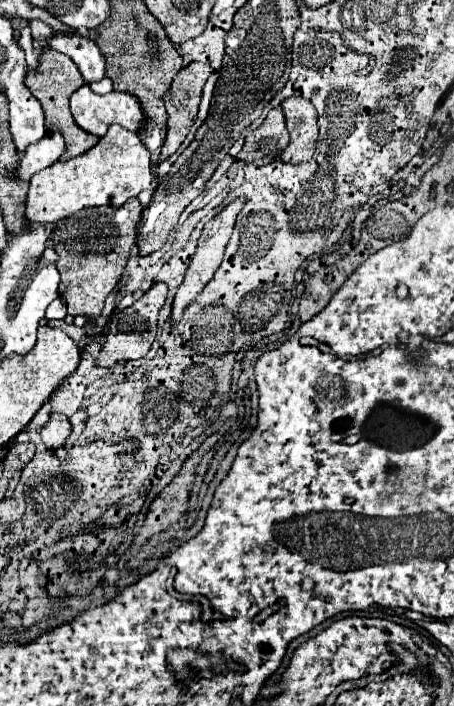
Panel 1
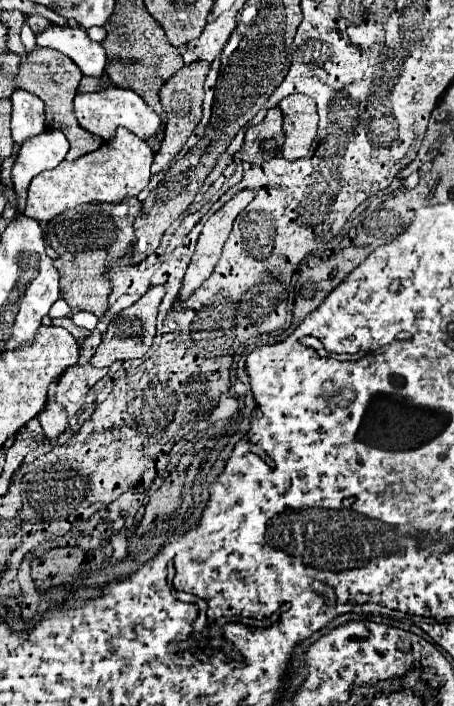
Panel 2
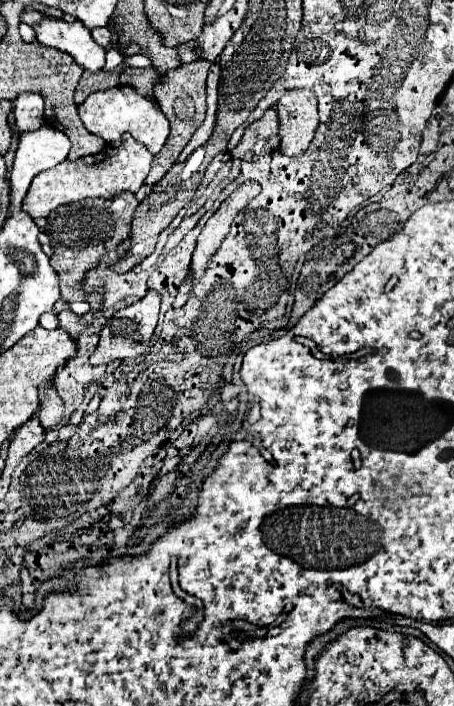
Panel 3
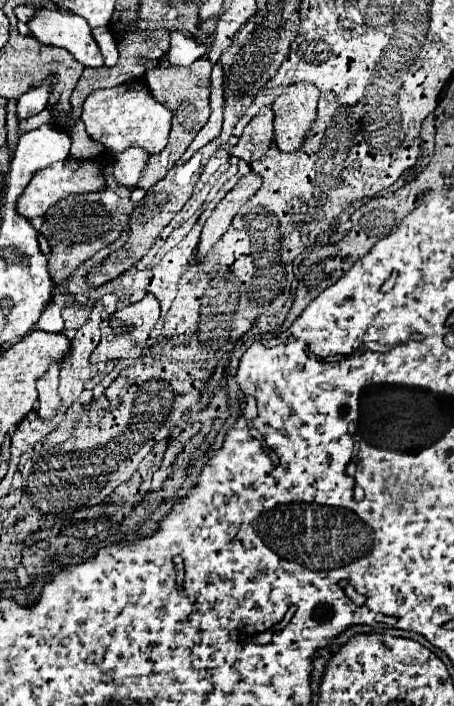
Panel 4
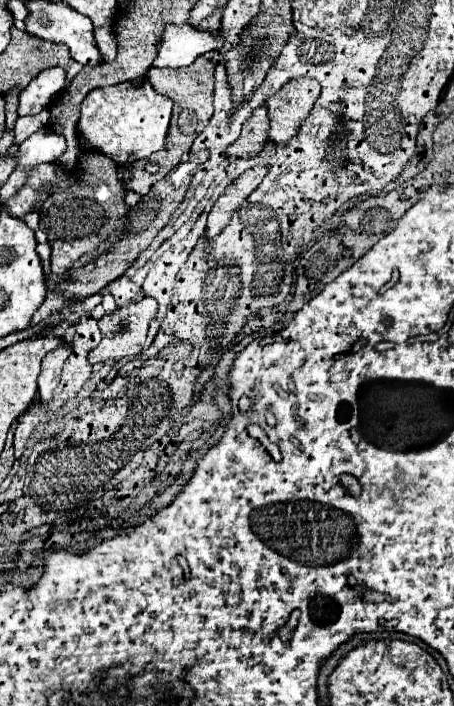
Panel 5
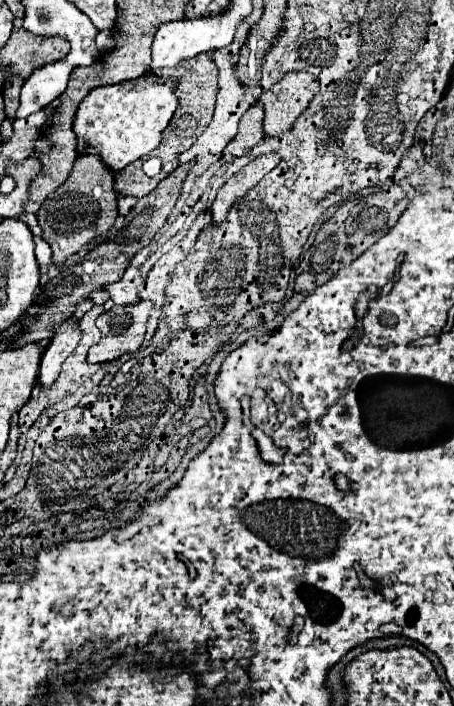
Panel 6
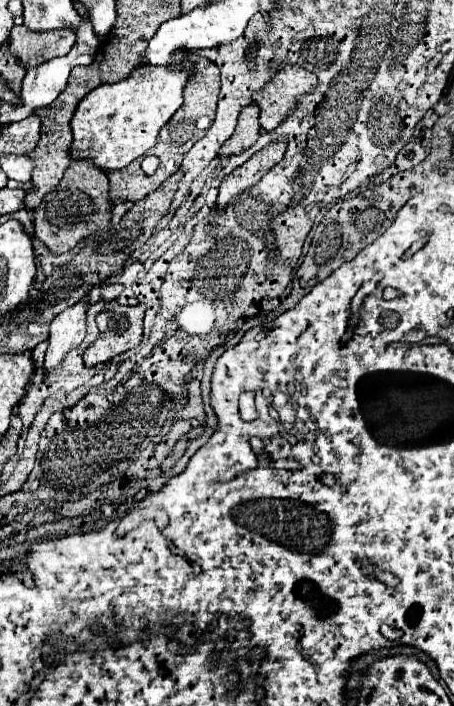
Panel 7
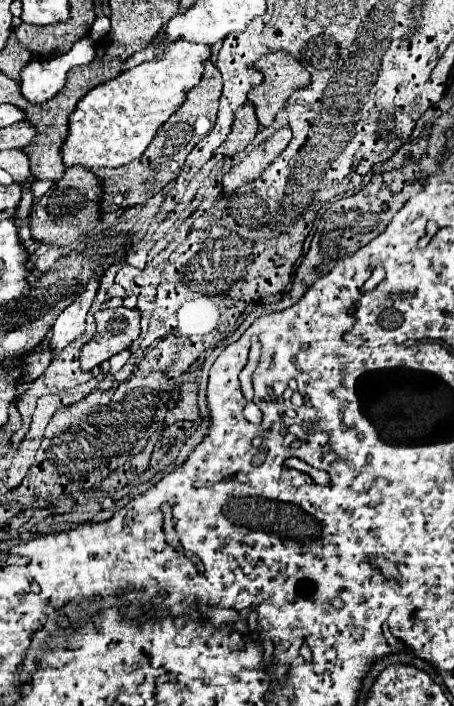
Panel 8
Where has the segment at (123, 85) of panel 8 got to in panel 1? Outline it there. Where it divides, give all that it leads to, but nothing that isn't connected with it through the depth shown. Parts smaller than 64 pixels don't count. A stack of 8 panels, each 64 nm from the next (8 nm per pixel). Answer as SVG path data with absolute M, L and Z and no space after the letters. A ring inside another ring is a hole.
M86 84L72 94L70 108L76 124L94 136L104 136L110 124L120 124L136 132L144 120L142 108L134 96L124 92L98 96Z

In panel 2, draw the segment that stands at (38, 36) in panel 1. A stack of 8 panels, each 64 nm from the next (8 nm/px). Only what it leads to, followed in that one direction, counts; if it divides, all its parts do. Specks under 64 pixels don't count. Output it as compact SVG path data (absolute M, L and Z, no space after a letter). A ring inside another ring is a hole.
M28 16L26 24L34 30L34 34L40 34L40 32L44 32L50 26L50 22L46 18L42 18L42 16Z

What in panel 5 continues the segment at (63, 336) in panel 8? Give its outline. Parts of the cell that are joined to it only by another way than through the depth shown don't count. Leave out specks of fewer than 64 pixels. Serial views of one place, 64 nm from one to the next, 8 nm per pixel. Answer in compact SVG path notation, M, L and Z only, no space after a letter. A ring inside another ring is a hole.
M66 344L64 348L58 348L56 352L50 352L46 358L44 358L44 364L42 364L42 372L38 376L38 394L40 394L40 404L42 406L48 406L52 402L52 392L54 388L58 386L60 382L60 370L62 370L62 364L64 360L68 358L70 354L70 344Z

